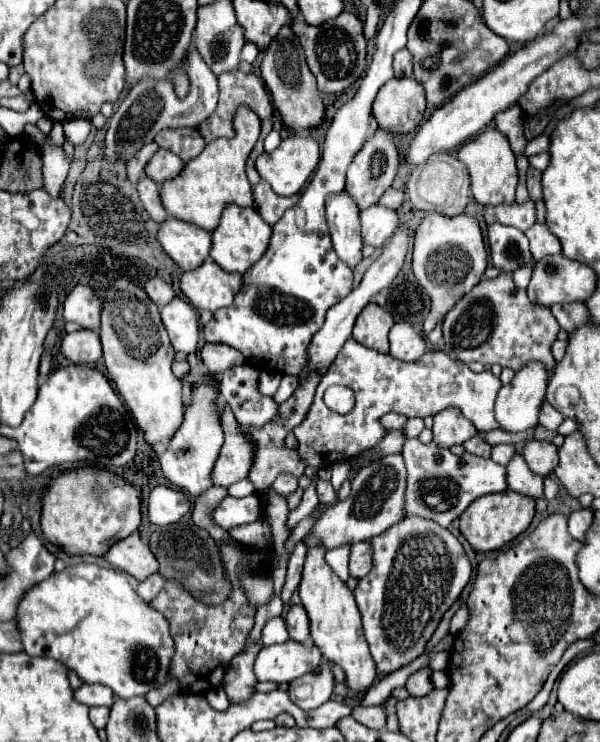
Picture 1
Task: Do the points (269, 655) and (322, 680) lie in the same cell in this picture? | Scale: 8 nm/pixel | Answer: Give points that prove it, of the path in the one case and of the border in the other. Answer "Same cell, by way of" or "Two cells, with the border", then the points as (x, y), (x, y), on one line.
Two cells, with the border (289, 683), (304, 674), (317, 671), (324, 660)

